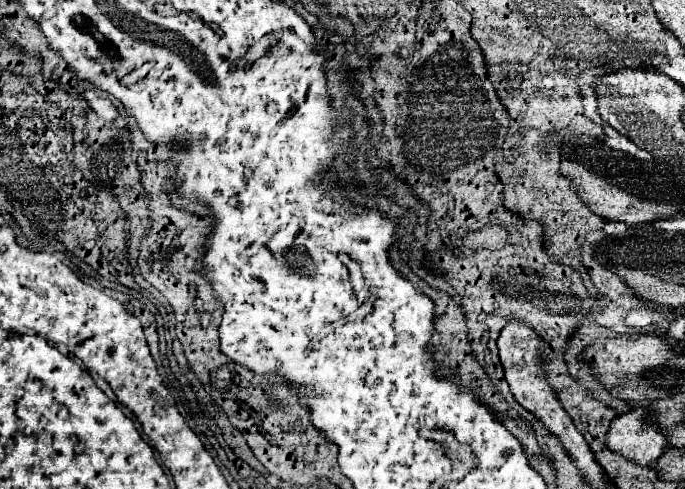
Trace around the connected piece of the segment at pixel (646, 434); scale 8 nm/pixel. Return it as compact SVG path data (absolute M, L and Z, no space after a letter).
M642 407L626 415L618 415L606 433L606 447L628 461L634 461L642 467L654 463L658 455L666 449L666 439L650 427L642 427Z

